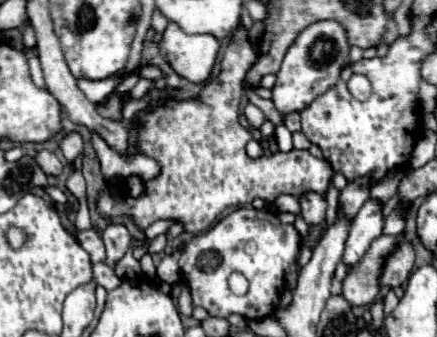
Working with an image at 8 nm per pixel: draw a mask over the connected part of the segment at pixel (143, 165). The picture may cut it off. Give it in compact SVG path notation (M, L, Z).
M92 132L90 136L92 146L98 154L100 166L102 166L102 176L106 180L118 176L118 178L128 178L128 176L140 176L142 180L150 180L158 174L158 164L152 158L146 158L142 154L128 154L122 156L120 152L114 152L104 140L102 136L98 136L96 132Z

